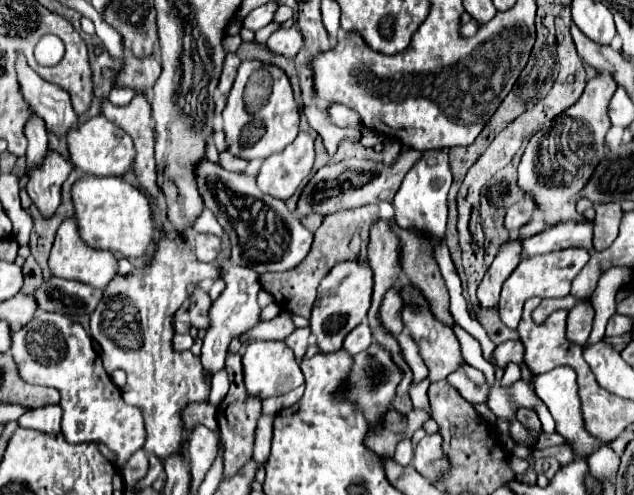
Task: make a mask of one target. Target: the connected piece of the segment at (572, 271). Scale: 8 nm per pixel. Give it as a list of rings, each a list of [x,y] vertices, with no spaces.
[[[568,247],[568,249],[560,249],[560,251],[534,255],[534,257],[524,259],[514,269],[514,273],[506,279],[506,283],[502,287],[502,295],[500,295],[500,303],[498,303],[498,311],[500,311],[502,321],[510,329],[516,329],[520,315],[522,315],[522,305],[530,297],[566,297],[570,293],[572,279],[580,273],[580,269],[588,261],[590,261],[590,251],[584,247]]]

